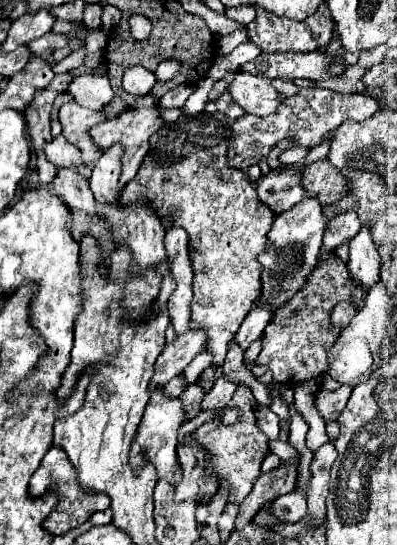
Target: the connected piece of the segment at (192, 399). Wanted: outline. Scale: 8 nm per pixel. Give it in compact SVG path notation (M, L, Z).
M190 384L190 386L182 392L180 398L182 398L184 404L186 404L186 414L188 414L188 418L194 418L194 416L198 414L198 406L202 404L204 396L206 396L206 392L204 392L204 388L202 388L200 384Z

